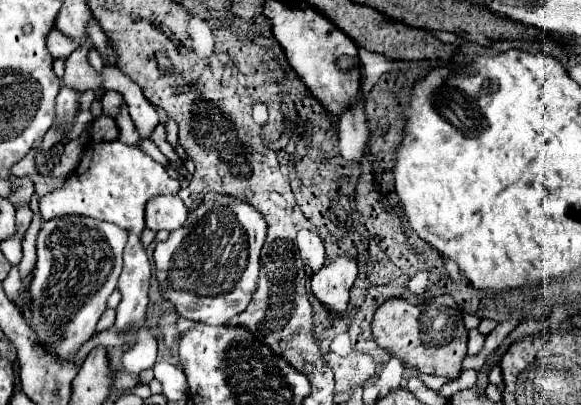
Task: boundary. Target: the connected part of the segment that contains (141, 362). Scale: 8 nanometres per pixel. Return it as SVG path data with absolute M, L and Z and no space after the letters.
M141 327L137 331L137 343L123 353L123 367L127 373L139 375L141 371L153 367L157 357L157 341L151 335L149 327Z

